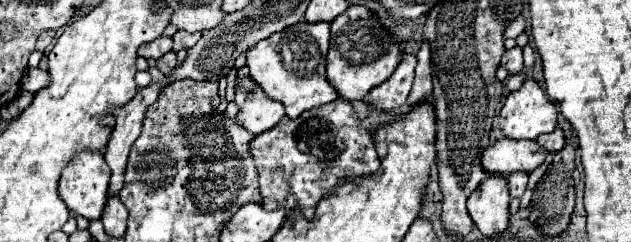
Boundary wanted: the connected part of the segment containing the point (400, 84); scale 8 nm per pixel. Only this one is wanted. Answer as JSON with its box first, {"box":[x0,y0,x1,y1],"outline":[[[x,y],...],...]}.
{"box":[367,54,417,110],"outline":[[[405,54],[397,70],[391,74],[391,78],[371,88],[371,92],[367,94],[367,102],[379,110],[391,110],[391,108],[403,106],[413,84],[415,64],[417,64],[417,58],[413,54]]]}

